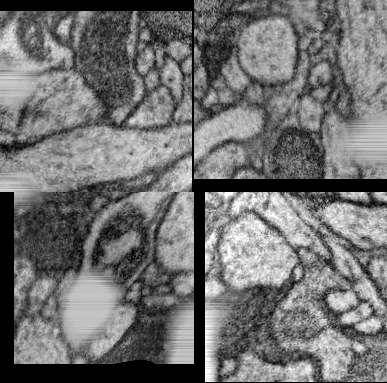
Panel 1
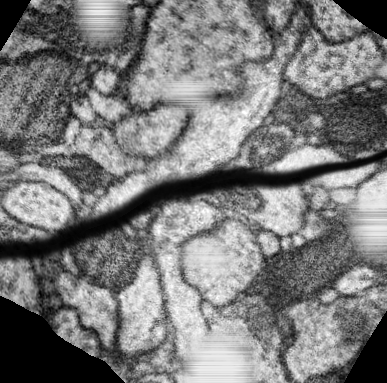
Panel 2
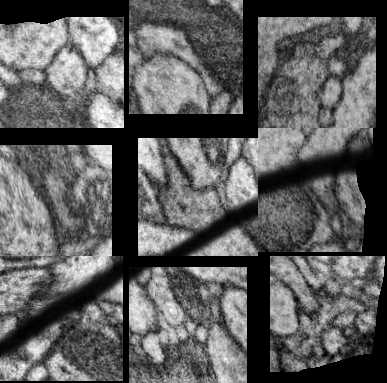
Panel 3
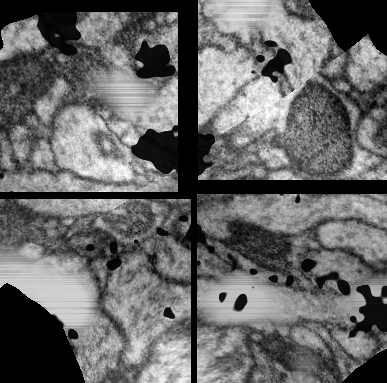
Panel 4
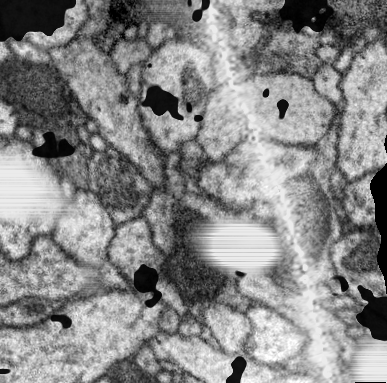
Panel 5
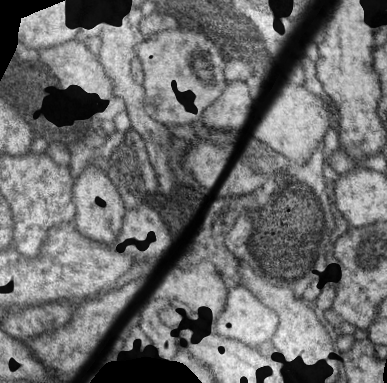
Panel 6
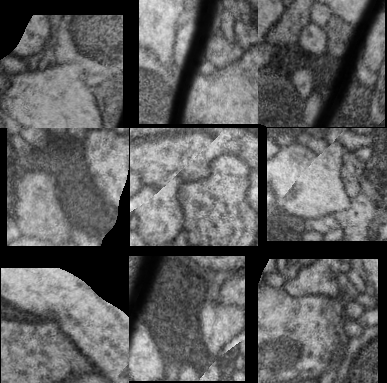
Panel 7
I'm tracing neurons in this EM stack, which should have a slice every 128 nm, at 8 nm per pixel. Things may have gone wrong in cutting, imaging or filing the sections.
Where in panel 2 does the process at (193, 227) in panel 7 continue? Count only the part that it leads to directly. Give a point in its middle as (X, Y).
(323, 69)

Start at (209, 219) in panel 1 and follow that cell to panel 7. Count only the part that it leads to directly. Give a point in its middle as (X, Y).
(304, 184)

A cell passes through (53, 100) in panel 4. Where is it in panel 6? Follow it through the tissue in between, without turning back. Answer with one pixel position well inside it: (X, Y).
(150, 26)

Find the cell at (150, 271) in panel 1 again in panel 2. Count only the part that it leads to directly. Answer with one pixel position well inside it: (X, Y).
(317, 198)

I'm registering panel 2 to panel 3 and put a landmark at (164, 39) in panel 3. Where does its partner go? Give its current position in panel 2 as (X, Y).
(326, 232)

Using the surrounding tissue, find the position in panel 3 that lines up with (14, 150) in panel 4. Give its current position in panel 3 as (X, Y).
(105, 67)

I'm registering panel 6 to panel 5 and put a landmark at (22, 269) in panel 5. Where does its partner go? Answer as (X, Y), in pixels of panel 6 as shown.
(33, 259)

